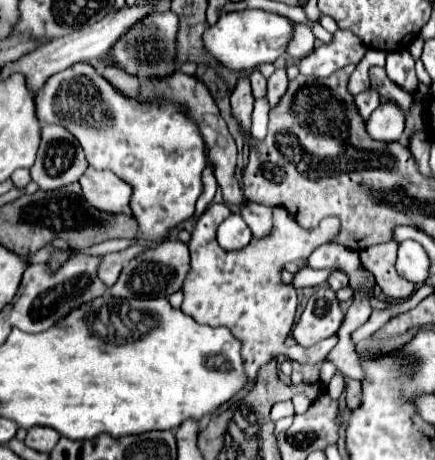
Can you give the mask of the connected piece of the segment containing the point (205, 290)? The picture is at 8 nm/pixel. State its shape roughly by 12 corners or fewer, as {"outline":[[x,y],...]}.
{"outline":[[213,203],[189,241],[181,311],[241,341],[245,375],[285,349],[297,291],[283,265],[341,231],[273,207],[269,235],[215,239]]}

